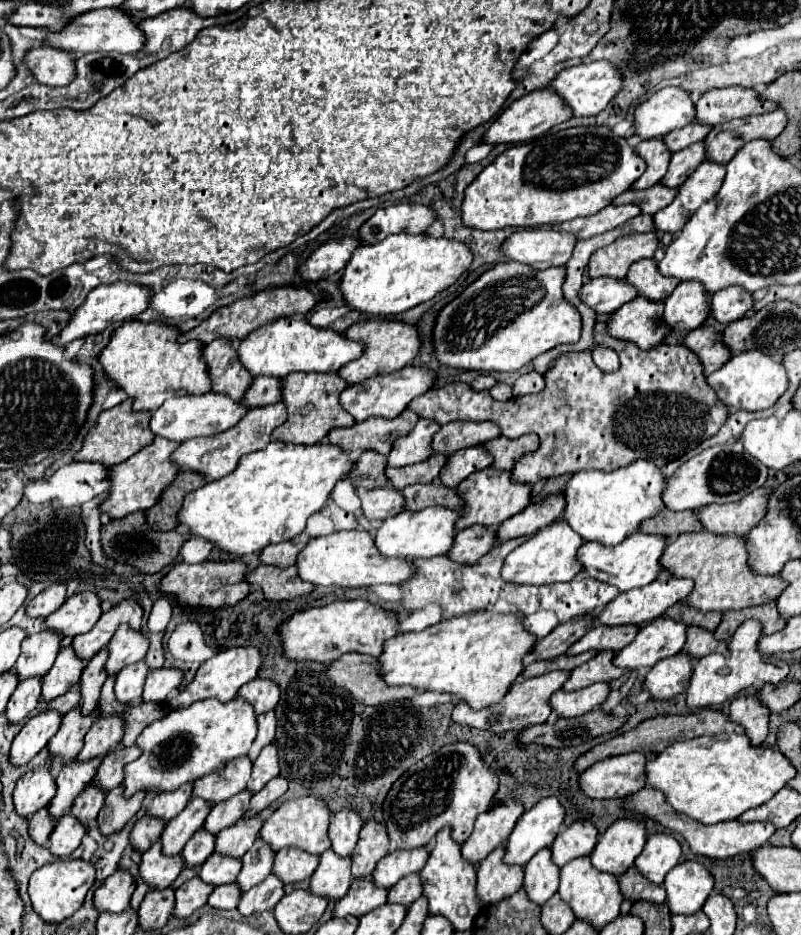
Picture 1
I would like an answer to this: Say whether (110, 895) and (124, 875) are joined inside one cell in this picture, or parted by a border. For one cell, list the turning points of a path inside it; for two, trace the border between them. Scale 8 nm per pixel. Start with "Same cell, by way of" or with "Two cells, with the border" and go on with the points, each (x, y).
Same cell, by way of (122, 889)

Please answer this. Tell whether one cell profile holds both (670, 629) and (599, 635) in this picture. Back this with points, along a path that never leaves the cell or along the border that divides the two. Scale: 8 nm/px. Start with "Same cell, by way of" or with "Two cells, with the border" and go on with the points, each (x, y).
Two cells, with the border (617, 653), (634, 640), (640, 631), (641, 625)

